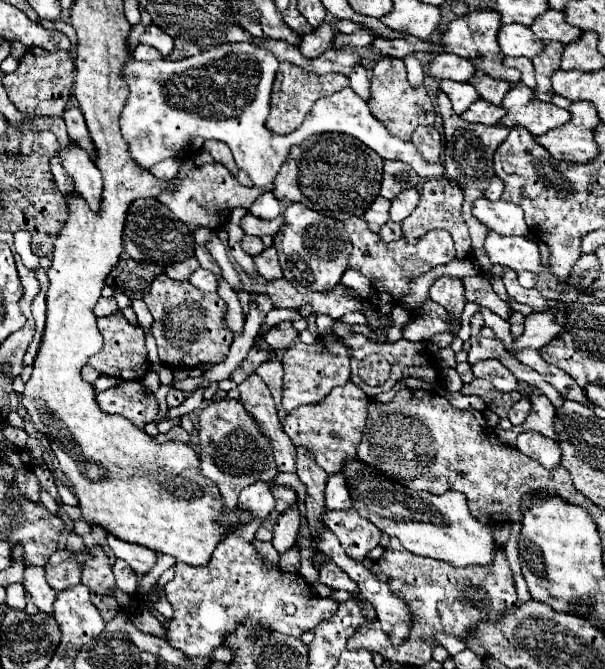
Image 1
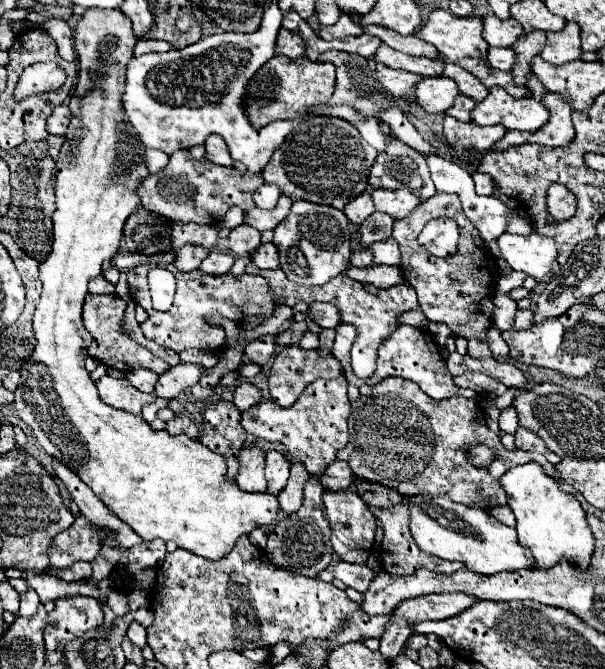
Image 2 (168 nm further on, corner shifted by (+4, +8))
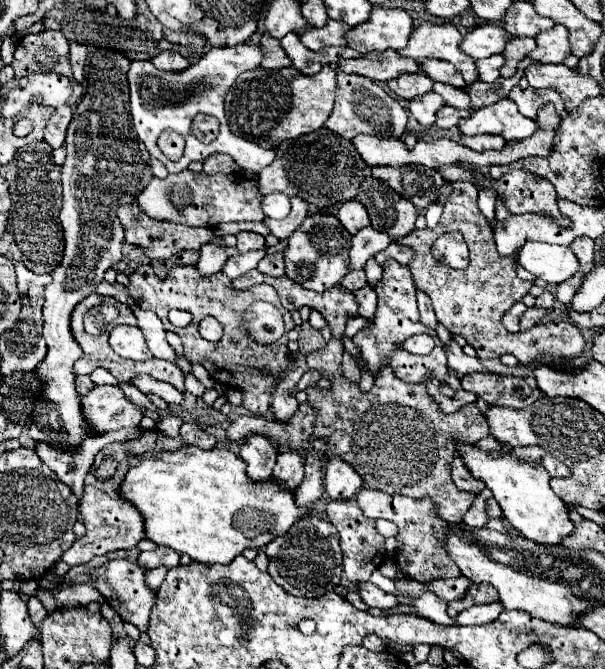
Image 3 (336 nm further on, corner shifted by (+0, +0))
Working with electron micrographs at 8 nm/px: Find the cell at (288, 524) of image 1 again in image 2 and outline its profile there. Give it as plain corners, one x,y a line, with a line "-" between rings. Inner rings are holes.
296,462
290,466
290,478
286,488
278,494
278,502
280,502
280,510
282,514
292,514
302,506
302,488
304,488
304,480
310,474
306,472
304,464

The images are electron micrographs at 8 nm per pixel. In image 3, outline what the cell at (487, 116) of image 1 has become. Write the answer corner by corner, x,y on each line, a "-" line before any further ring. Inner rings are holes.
444,106
440,108
440,112
436,114
436,126
438,128
452,128
458,124
460,118
464,118
468,112
466,110
458,110
458,108
450,108
450,106

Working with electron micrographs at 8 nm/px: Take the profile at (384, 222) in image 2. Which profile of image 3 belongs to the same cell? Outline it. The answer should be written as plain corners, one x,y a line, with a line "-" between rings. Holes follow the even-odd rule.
372,226
356,232
352,236
352,246
350,246
350,268
360,270
364,268
366,260
378,254
380,250
386,250
390,244
390,238
386,232
376,232

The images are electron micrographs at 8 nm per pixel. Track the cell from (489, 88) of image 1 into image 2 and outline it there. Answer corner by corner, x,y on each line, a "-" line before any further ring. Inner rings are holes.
452,62
446,64
442,76
448,76
448,78
456,80
460,92
474,98
476,102
484,100
484,96
488,96
488,88
484,88
484,84
480,84
480,80
476,80
476,76
472,76
470,72
466,72
464,68
460,68
460,66
452,64

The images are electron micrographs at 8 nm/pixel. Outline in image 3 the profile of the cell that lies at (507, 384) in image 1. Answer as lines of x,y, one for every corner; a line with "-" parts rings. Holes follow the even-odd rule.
452,182
452,196
448,196
444,204
444,212
436,230
414,230
406,238
398,240
402,246
410,246
414,250
414,260
408,264
412,270
412,278
416,288
424,290
434,306
438,322
442,322
450,334
460,334
464,340
476,350
478,358
500,358
502,354
514,354
522,364
530,362
544,362
554,358
574,358
578,356
586,342
580,332
572,332
572,356
540,356
540,348
544,348
544,336
540,332
522,330
512,334
504,328
502,316
514,304
512,300
522,300
524,294
530,290
530,282
524,282
516,274
516,254
500,256
496,252
492,228
488,228
488,220
476,206
478,188
470,182
-
458,230
468,248
470,248
470,264
464,270
454,270
438,264
432,256
431,245
434,240
446,232

